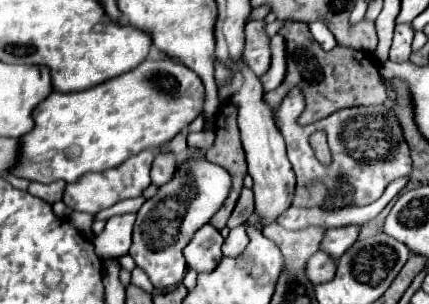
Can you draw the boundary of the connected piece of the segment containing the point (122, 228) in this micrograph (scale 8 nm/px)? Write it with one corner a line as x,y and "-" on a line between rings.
115,215
105,223
105,229
95,237
95,251
101,259
113,259
127,255
131,247
131,231
133,231
135,215

